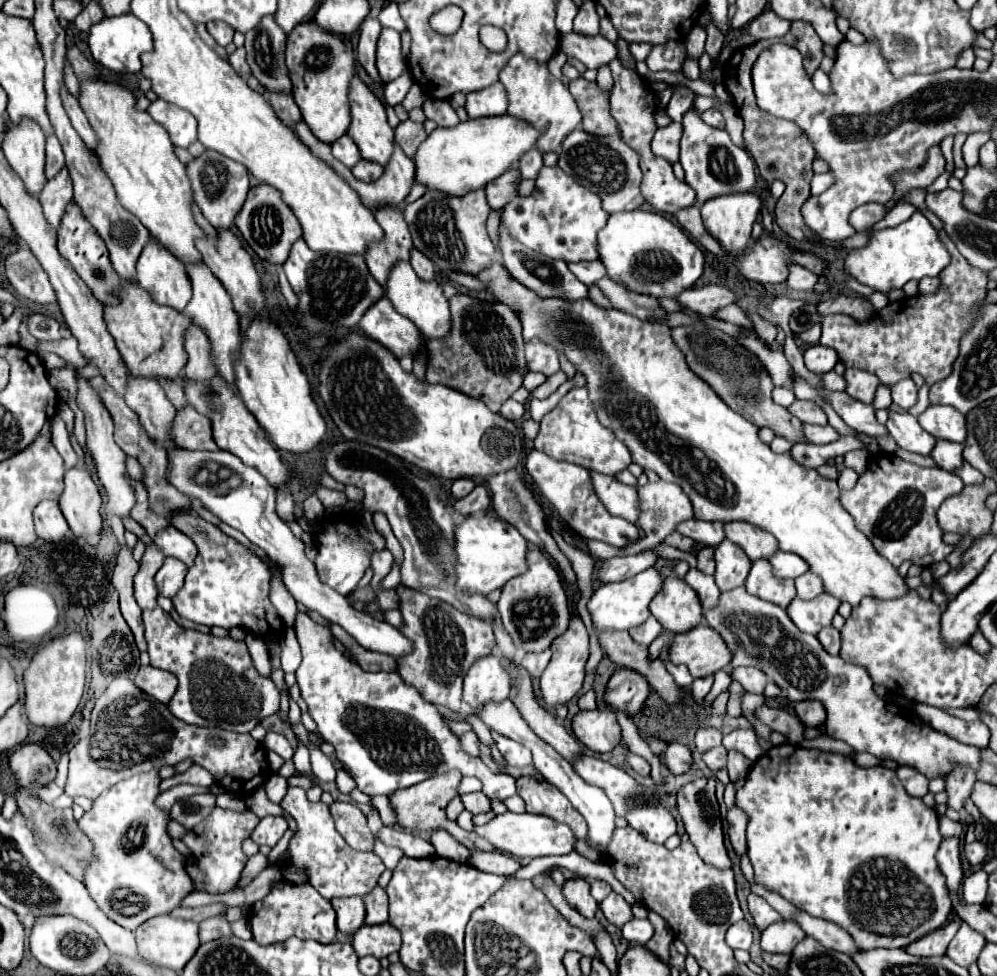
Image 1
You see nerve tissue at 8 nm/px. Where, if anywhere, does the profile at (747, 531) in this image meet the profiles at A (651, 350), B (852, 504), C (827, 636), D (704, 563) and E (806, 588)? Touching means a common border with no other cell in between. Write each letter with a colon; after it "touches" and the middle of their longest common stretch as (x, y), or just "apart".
A: touches (759, 528)
B: apart
C: apart
D: apart
E: apart

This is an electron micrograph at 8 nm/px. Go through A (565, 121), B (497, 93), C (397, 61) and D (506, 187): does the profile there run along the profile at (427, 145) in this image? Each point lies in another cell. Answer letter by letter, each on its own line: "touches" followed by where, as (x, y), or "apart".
A: touches (527, 123)
B: touches (488, 116)
C: apart
D: touches (499, 175)

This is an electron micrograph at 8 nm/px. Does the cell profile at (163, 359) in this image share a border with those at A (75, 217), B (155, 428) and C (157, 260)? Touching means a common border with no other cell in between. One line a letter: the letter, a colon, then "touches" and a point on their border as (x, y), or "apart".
A: touches (115, 296)
B: touches (141, 375)
C: touches (154, 300)

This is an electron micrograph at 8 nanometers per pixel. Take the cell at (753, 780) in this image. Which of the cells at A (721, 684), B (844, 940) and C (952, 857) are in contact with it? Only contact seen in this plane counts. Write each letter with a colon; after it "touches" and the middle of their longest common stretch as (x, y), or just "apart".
A: apart
B: touches (834, 923)
C: touches (940, 868)

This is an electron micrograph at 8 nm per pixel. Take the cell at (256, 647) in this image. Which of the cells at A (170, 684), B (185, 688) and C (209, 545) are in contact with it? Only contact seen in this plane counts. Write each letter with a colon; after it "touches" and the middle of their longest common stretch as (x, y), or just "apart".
A: apart
B: touches (252, 661)
C: touches (258, 635)

